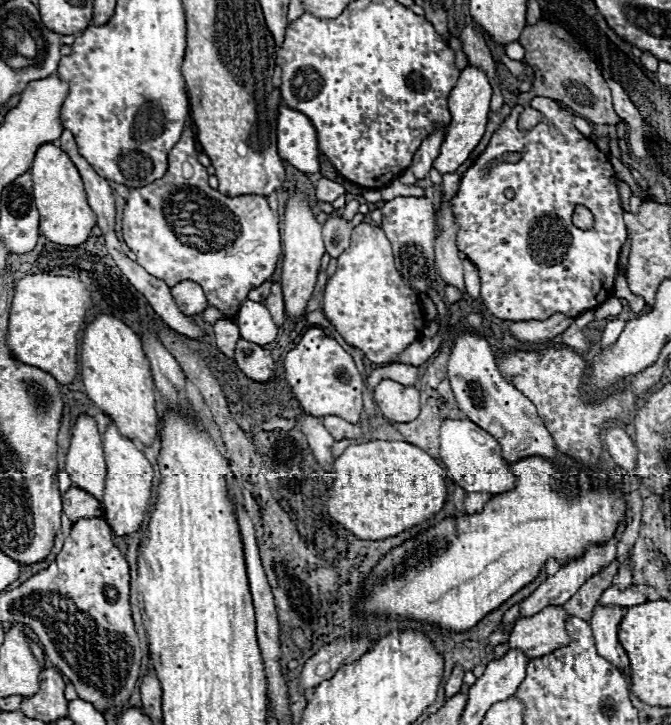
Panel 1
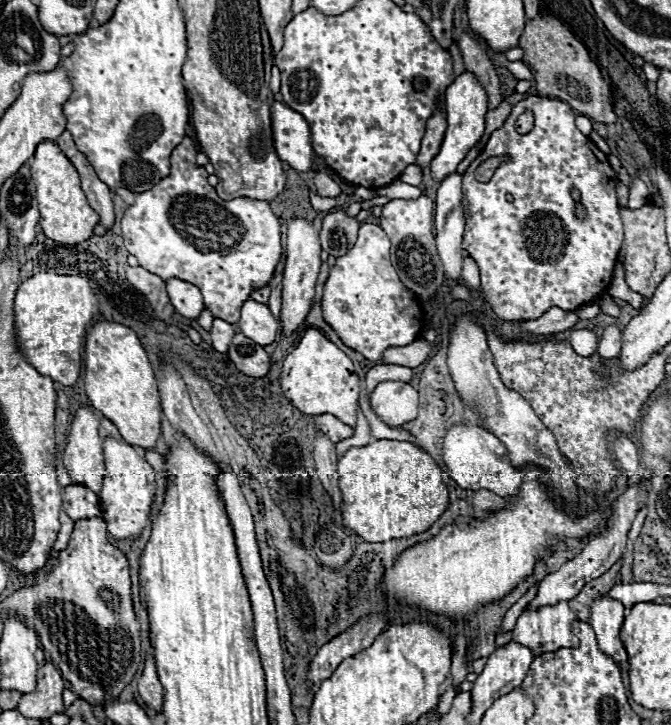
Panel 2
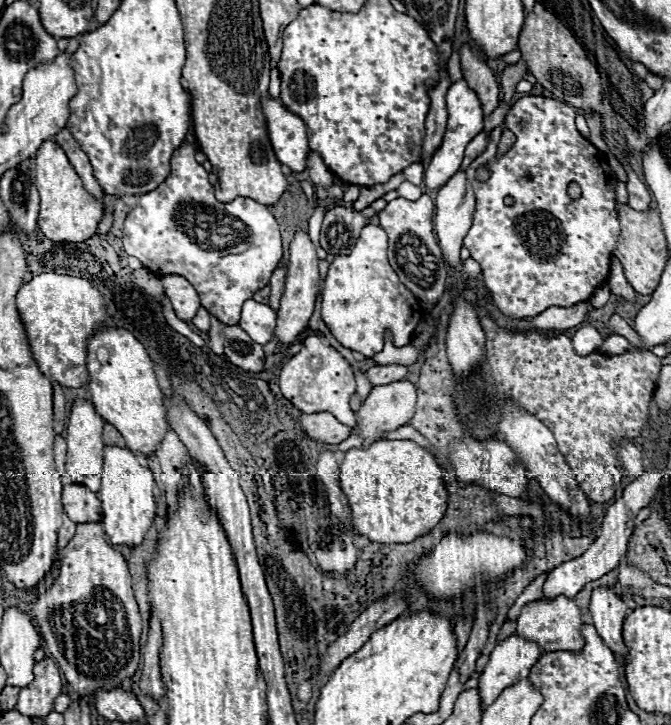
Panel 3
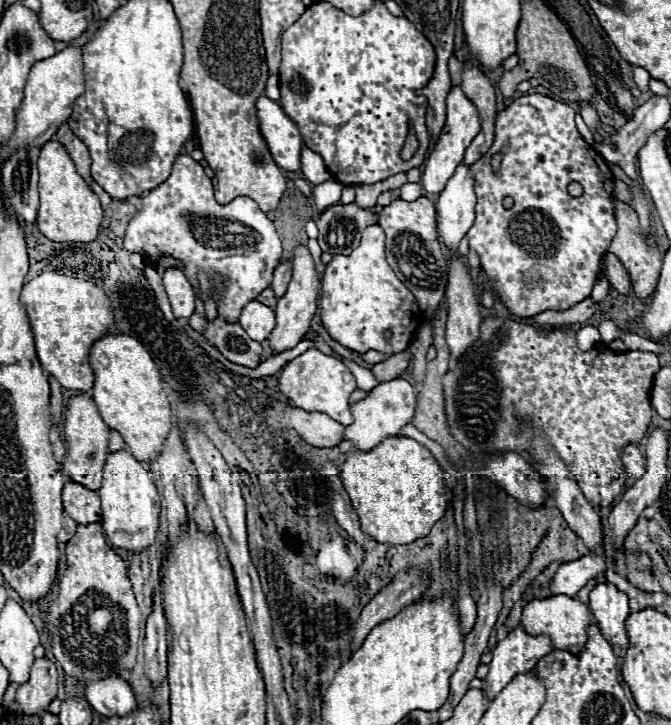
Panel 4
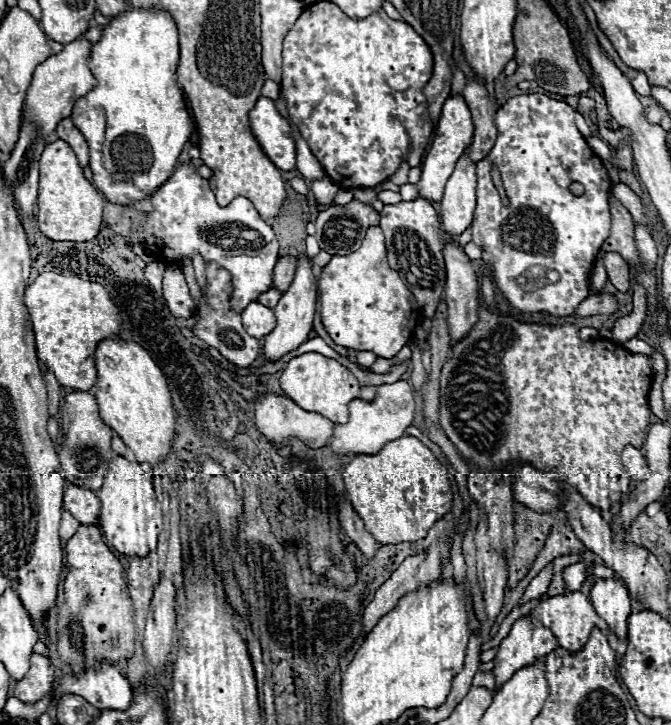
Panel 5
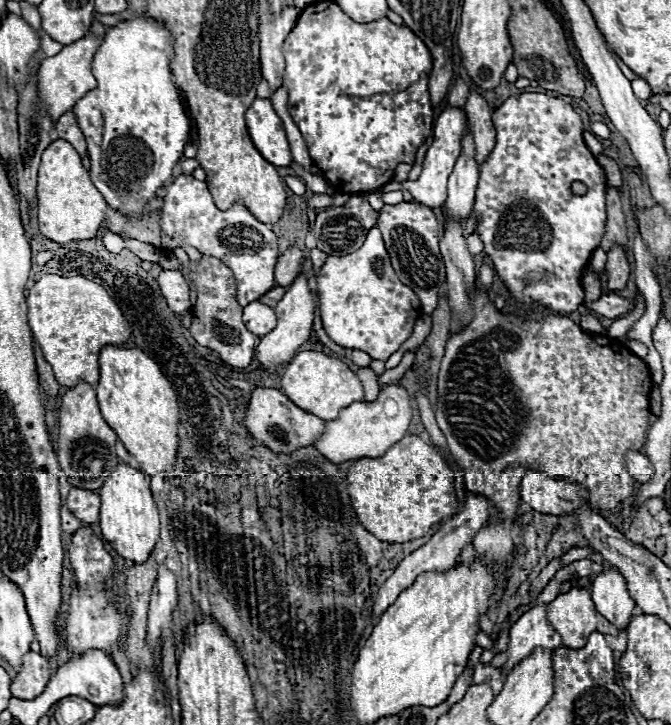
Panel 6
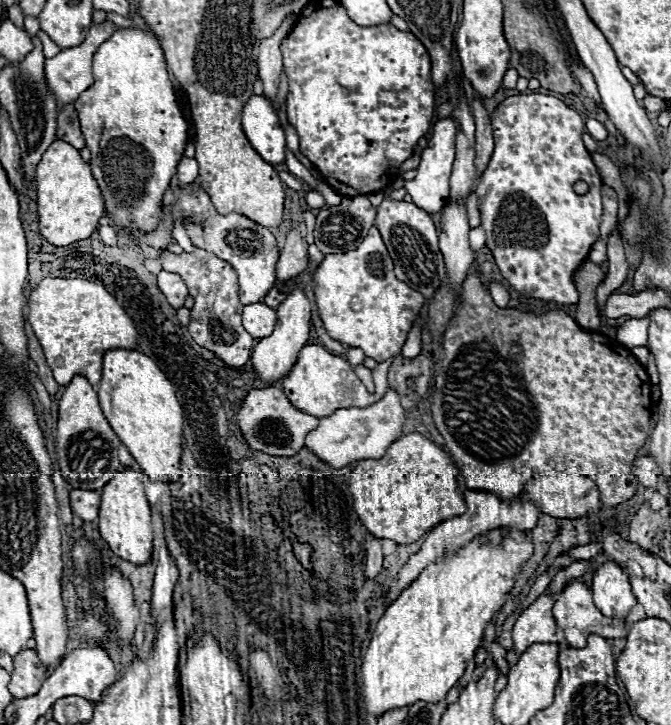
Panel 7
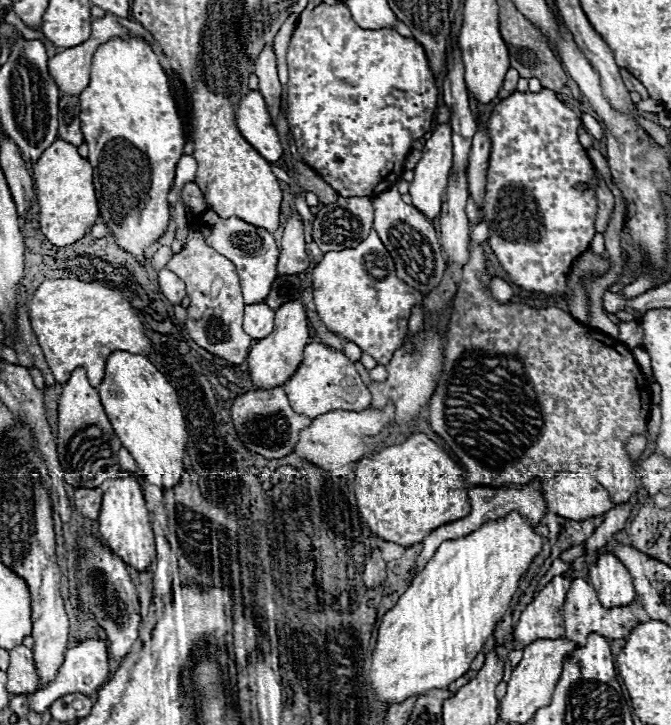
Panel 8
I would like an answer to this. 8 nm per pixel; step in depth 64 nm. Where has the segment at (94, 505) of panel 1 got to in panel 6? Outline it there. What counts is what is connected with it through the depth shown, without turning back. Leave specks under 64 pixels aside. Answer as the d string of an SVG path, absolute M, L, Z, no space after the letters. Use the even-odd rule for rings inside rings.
M72 488L66 504L70 512L84 524L98 522L98 510L100 510L100 496L96 492L86 492L82 488Z

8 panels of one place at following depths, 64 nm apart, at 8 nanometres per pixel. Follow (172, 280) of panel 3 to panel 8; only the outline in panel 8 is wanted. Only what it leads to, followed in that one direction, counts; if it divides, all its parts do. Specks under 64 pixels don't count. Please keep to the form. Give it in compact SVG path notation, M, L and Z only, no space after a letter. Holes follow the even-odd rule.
M162 268L158 272L158 282L160 282L160 290L164 292L164 296L170 300L170 304L180 304L182 298L186 296L184 290L184 282L170 270Z

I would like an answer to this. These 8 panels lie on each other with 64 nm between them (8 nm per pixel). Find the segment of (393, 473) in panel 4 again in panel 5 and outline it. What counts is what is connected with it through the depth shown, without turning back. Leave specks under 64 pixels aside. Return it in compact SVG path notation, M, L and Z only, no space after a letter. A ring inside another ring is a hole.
M414 436L388 442L378 454L356 454L344 468L342 480L354 510L380 544L420 540L452 508L452 490L444 468L432 450Z

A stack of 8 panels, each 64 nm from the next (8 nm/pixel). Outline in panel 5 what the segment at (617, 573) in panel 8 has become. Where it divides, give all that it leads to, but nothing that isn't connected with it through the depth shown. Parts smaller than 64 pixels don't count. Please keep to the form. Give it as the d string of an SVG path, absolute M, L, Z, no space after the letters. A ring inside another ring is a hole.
M598 580L592 586L590 602L596 614L608 624L610 634L626 638L628 616L630 616L630 596L622 582L616 580Z

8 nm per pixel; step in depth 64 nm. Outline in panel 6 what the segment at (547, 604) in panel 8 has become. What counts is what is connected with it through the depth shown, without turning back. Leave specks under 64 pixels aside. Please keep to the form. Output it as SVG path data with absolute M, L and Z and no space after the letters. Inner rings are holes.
M546 604L534 606L530 612L522 614L510 628L508 648L504 650L506 664L502 666L502 674L508 676L508 672L524 658L528 658L536 648L554 650L558 646L562 646L562 638L546 622Z

